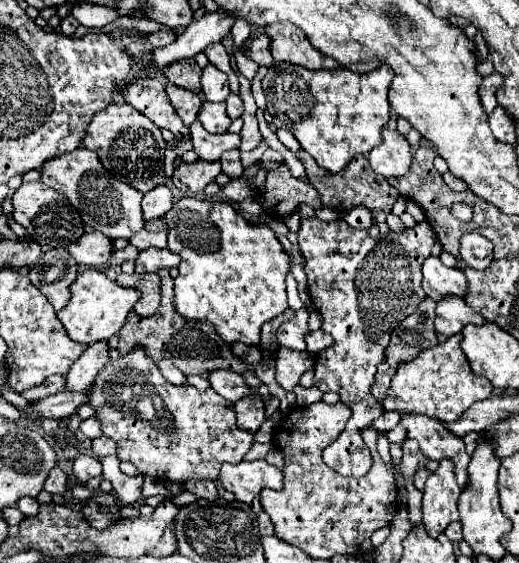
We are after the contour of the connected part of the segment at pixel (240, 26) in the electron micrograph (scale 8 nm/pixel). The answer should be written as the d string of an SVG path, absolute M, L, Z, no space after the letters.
M236 18L234 26L230 30L230 36L232 36L232 40L234 40L236 46L242 46L248 40L248 36L250 36L250 24L244 22L244 20L240 20L240 18Z

